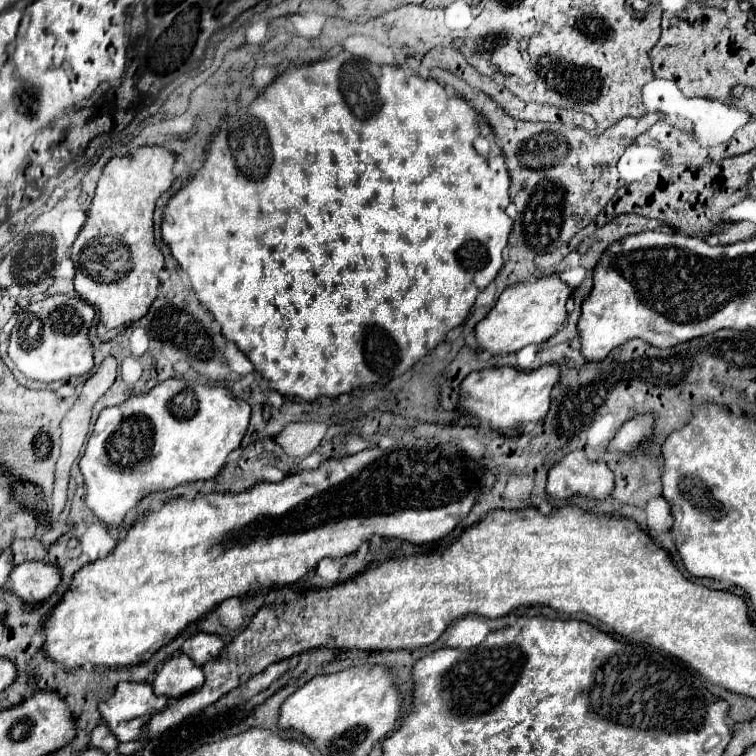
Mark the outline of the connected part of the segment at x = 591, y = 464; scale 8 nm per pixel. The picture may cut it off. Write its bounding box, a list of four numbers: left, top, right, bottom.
[547,451,613,499]

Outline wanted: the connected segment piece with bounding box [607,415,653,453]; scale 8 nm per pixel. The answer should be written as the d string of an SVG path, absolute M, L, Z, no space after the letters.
M651 415L635 417L627 421L619 433L613 437L613 441L607 445L609 451L621 451L621 453L633 453L639 443L643 443L647 437L651 437Z

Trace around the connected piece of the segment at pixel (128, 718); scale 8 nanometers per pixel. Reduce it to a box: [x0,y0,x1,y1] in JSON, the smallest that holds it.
[99,681,167,741]

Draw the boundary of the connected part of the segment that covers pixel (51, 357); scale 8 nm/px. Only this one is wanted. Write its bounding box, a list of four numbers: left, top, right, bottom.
[9,297,95,381]

